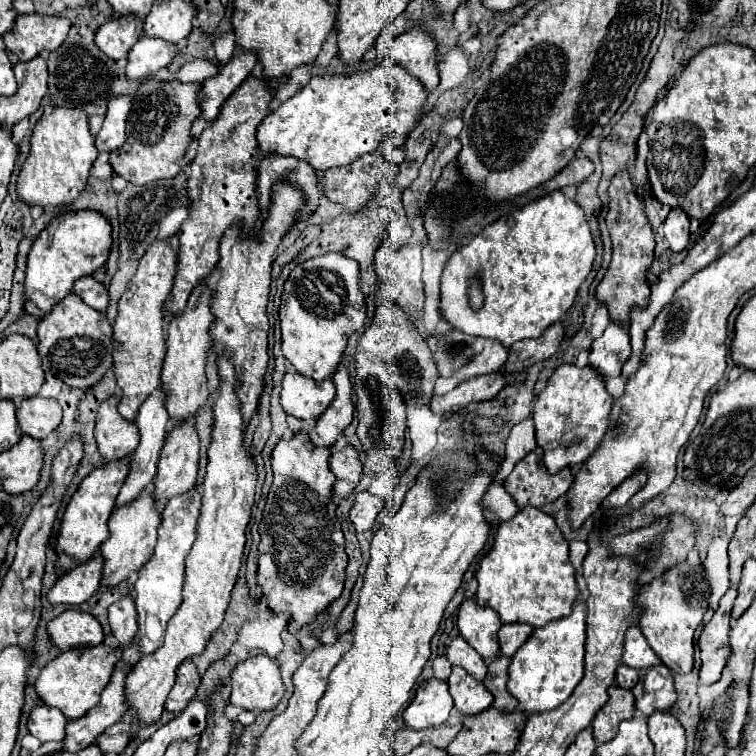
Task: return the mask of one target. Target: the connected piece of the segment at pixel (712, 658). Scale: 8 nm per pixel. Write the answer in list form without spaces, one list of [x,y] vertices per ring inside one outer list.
[[[728,588],[722,596],[718,610],[712,620],[702,628],[700,634],[700,650],[702,650],[702,668],[700,668],[700,684],[712,684],[720,680],[720,674],[726,666],[726,638],[730,634],[730,612],[732,602],[736,598],[736,588]]]

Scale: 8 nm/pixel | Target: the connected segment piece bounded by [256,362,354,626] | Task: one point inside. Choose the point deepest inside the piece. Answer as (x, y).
(301, 561)

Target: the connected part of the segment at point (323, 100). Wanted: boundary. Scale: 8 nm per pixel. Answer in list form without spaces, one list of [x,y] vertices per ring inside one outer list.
[[[386,58],[370,70],[314,76],[300,92],[260,122],[256,138],[262,152],[296,156],[308,160],[316,170],[340,168],[366,152],[376,152],[386,140],[394,146],[404,146],[410,132],[426,116],[424,104],[428,96],[430,92],[418,78]]]

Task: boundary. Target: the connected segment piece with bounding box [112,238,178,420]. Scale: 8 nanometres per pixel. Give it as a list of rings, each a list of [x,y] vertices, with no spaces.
[[[156,240],[148,246],[146,254],[138,264],[138,272],[130,280],[128,290],[118,302],[118,316],[112,324],[114,340],[118,342],[114,354],[114,372],[118,386],[122,390],[122,400],[118,412],[134,420],[142,402],[160,386],[160,370],[166,354],[166,334],[164,334],[164,302],[168,300],[176,276],[176,252],[170,240]]]

